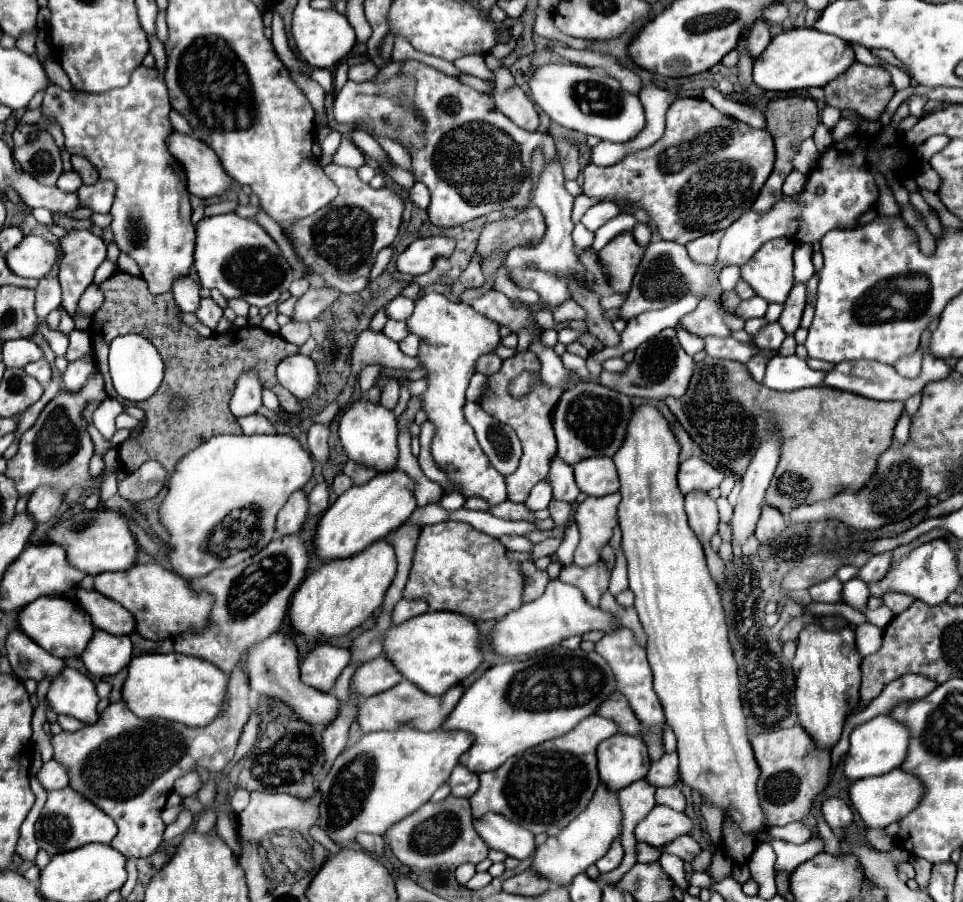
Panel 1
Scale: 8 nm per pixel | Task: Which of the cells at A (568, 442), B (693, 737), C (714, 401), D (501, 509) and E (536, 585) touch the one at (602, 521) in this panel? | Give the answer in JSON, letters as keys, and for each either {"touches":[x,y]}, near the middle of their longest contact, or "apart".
{"A":"apart","B":{"touches":[617,506]},"C":"apart","D":"apart","E":"apart"}

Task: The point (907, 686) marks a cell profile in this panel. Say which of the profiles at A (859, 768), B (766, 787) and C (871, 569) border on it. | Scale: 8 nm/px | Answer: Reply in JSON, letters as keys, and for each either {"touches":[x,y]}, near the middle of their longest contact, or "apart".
{"A":{"touches":[859,725]},"B":{"touches":[830,762]},"C":"apart"}

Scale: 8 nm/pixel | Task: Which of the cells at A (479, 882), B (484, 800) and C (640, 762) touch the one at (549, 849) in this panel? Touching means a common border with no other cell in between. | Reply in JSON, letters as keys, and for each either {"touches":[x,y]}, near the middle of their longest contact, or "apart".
{"A":"apart","B":{"touches":[585,807]},"C":{"touches":[609,787]}}

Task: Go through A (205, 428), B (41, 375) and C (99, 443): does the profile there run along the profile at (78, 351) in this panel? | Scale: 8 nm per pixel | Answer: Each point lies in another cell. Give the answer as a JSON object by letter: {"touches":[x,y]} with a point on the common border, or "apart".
{"A":{"touches":[91,340]},"B":"apart","C":"apart"}

